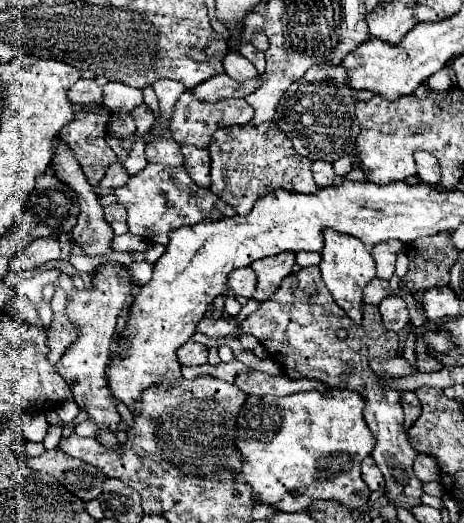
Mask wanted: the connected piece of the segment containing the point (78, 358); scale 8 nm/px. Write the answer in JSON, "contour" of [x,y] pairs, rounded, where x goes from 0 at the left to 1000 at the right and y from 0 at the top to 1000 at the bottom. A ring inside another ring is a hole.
{"contour":[[[235,503],[231,511],[200,518],[200,553],[162,556],[157,576],[144,583],[144,602],[157,621],[175,629],[175,644],[136,675],[131,690],[123,694],[123,709],[136,717],[144,736],[153,736],[162,771],[192,786],[209,816],[235,816],[239,824],[248,824],[256,813],[256,790],[231,736],[226,706],[239,690],[239,656],[252,625],[252,606],[274,568],[282,564],[282,553],[287,541],[278,533],[278,518],[256,503]]]}

